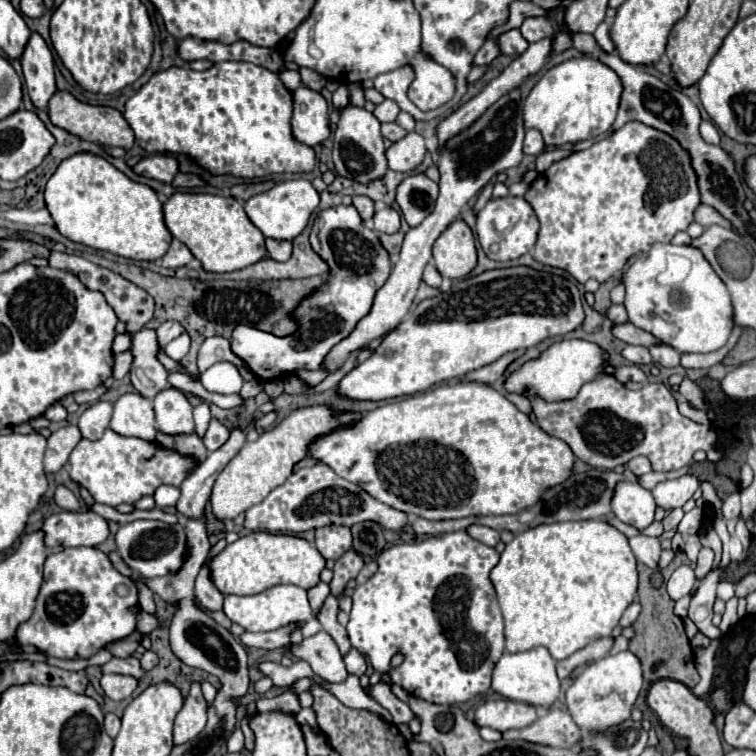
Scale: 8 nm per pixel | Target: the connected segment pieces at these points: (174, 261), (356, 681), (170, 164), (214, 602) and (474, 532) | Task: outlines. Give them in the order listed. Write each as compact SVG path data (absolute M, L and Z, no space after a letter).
M174 239L172 245L170 245L170 249L168 249L168 253L162 257L162 267L172 267L172 269L184 267L184 265L188 265L192 259L194 259L194 257L192 257L190 249L188 249L184 243L180 243L178 239Z
M348 675L348 679L342 681L342 683L324 683L322 687L332 691L332 695L336 695L346 707L368 709L368 711L380 715L382 719L392 721L392 717L388 715L388 711L380 703L376 703L374 699L368 699L368 695L364 695L364 691L360 687L360 677L358 675Z
M148 155L142 157L132 169L136 175L146 175L148 179L170 183L178 173L178 163L170 155Z
M204 563L202 571L196 577L196 597L208 611L220 611L224 605L224 595L214 587L208 571L208 563Z
M470 525L470 527L466 529L466 533L468 533L470 537L474 537L476 541L480 541L480 543L488 545L488 547L496 547L496 543L500 541L500 533L498 533L496 529L492 529L492 527Z

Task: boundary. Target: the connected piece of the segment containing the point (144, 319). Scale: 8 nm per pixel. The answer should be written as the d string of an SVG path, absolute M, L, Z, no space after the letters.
M54 251L48 261L50 261L50 267L62 269L62 271L70 271L70 273L78 275L78 279L80 279L90 291L100 291L100 293L104 295L106 303L114 309L116 317L126 323L126 333L130 333L130 335L138 333L138 331L154 317L154 299L152 299L152 295L146 293L144 289L140 289L138 285L134 285L132 281L120 277L118 273L114 273L114 271L110 271L110 269L104 269L104 267L100 267L100 265L94 265L94 263L90 263L90 261L84 259L84 257L68 255L68 253L58 253L58 251Z

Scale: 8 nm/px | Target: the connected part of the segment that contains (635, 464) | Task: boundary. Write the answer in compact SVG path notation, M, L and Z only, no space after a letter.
M634 457L628 461L628 469L634 473L634 475L644 475L644 473L650 473L650 463L646 457Z

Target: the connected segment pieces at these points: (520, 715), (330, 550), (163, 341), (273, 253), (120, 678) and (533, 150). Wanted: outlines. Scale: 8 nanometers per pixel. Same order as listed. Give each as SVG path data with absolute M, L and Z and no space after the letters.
M508 699L486 701L474 711L474 723L478 727L490 727L500 733L508 729L528 727L528 723L532 723L532 719L536 717L538 715L534 707L528 707L516 701L508 701Z
M320 527L316 529L316 549L324 559L338 559L352 547L352 535L348 527Z
M166 321L156 329L156 337L158 337L158 345L160 349L164 349L172 339L176 339L178 335L184 333L184 327L180 327L180 323L176 321Z
M266 239L268 255L276 261L288 261L292 255L292 243L290 241L276 241L276 239Z
M102 675L100 679L100 687L106 693L106 697L114 699L114 701L122 701L126 697L132 695L132 691L136 689L138 679L128 677L128 675Z
M528 129L526 139L524 139L524 153L526 155L540 155L542 151L544 151L544 139L542 139L540 131Z

